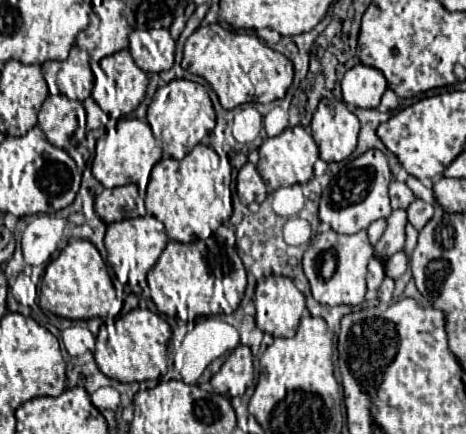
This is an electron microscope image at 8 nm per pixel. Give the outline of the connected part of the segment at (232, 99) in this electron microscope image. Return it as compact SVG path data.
M219 23L199 27L185 41L181 66L189 73L203 77L225 109L235 109L243 103L267 105L279 101L293 81L293 63L283 53L271 49L255 35L223 29Z

